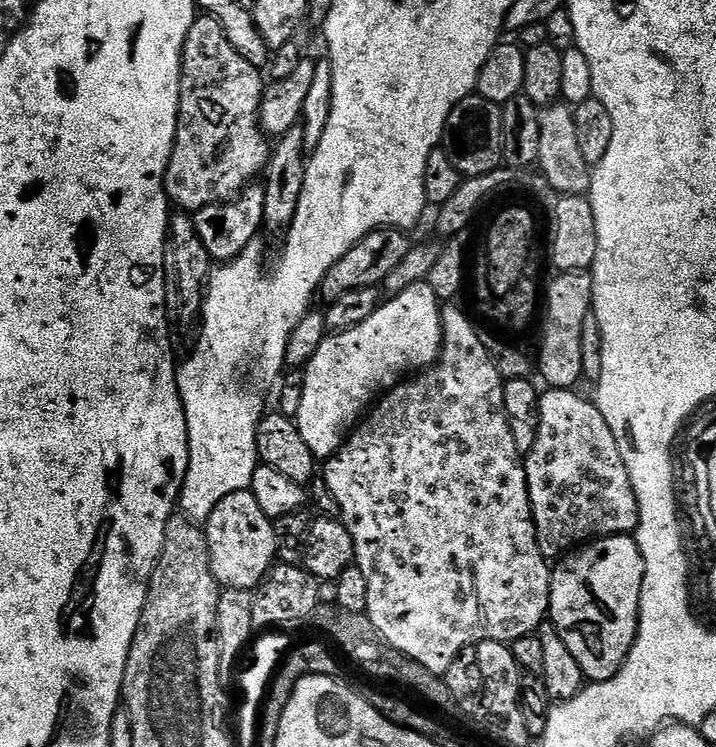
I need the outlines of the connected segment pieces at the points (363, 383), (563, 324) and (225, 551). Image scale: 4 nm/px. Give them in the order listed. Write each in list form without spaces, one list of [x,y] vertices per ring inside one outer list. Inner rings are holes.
[[[421,282],[402,290],[397,296],[385,299],[376,312],[366,318],[366,322],[345,328],[342,332],[325,335],[318,350],[303,369],[302,402],[294,417],[298,434],[302,434],[306,446],[310,446],[310,454],[314,454],[317,461],[327,462],[342,447],[377,397],[395,388],[401,378],[435,364],[440,357],[440,343],[444,337],[440,325],[441,311],[442,304],[436,299],[434,290],[428,283]]]
[[[561,272],[553,275],[548,284],[548,297],[542,300],[542,320],[544,316],[544,337],[540,340],[540,364],[538,360],[538,376],[545,380],[548,388],[577,387],[576,383],[584,376],[582,366],[582,326],[592,310],[592,273],[587,272]]]
[[[251,490],[222,498],[222,502],[214,506],[214,514],[210,514],[206,521],[206,535],[212,573],[217,584],[224,588],[255,589],[267,577],[269,568],[277,559],[276,525],[269,516],[262,514]]]

